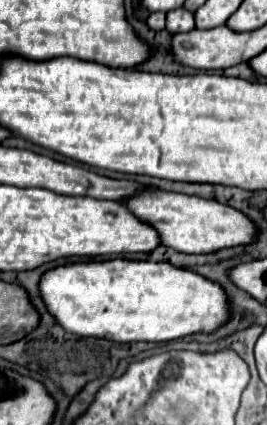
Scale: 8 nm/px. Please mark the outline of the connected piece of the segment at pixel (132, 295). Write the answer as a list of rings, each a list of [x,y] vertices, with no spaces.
[[[110,259],[110,261],[86,261],[86,263],[66,263],[54,269],[48,269],[40,283],[40,297],[48,313],[68,331],[80,337],[102,337],[118,343],[134,341],[172,341],[184,335],[214,331],[230,317],[226,303],[226,293],[220,285],[204,279],[202,275],[174,267],[170,263],[154,261],[128,261],[128,259]]]

